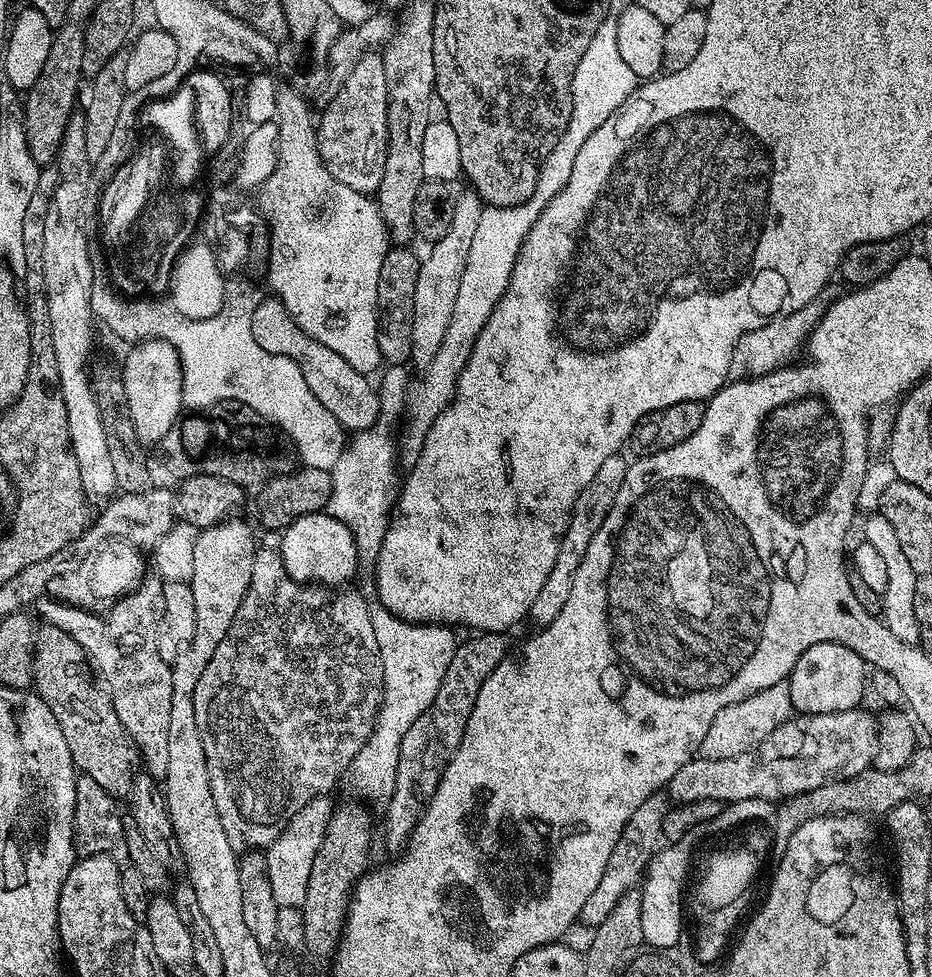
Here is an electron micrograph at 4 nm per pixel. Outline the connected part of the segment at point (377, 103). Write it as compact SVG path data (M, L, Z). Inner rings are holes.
M376 54L361 55L341 84L336 97L318 116L316 152L324 169L342 186L375 194L382 182L382 170L386 170L388 150L388 91L383 59Z

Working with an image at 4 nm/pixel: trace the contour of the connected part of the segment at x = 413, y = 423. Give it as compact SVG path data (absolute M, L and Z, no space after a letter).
M605 22L598 30L598 34L594 34L590 46L586 46L586 54L582 54L582 62L578 62L578 70L574 70L570 122L566 126L562 138L558 138L554 150L550 150L550 154L544 159L538 174L538 182L534 186L534 194L530 194L530 198L526 198L526 202L522 202L518 206L506 206L505 208L485 206L482 210L482 218L478 218L478 227L470 245L470 255L466 257L466 271L462 274L462 283L458 285L458 298L454 302L454 314L450 314L450 326L446 326L442 346L438 348L434 362L428 368L423 369L421 376L424 377L421 380L413 379L408 386L403 415L406 423L402 428L403 435L398 440L398 456L403 463L405 460L405 465L411 466L416 463L416 459L420 456L420 445L424 436L438 418L438 414L442 414L444 407L456 395L458 378L470 358L472 343L475 342L478 334L482 334L482 326L486 326L486 322L496 309L496 303L500 301L502 294L506 294L508 284L512 281L514 262L522 250L526 234L530 234L530 230L534 226L534 222L538 222L542 210L546 210L546 206L560 193L562 186L566 186L567 180L570 179L570 170L574 170L574 158L578 158L578 150L582 150L582 144L586 142L586 138L590 138L590 134L594 134L594 130L598 130L598 126L602 126L602 122L606 122L606 118L610 118L610 114L614 114L614 110L618 110L618 106L622 106L622 102L626 102L626 98L630 98L630 94L637 86L638 77L634 74L634 70L630 70L630 66L626 66L622 53L618 51L616 29L611 23Z

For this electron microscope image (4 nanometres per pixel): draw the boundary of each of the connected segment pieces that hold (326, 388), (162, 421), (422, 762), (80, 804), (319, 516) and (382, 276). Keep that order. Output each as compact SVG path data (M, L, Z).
M269 297L253 307L250 332L254 342L268 354L291 358L302 370L310 392L343 425L345 431L355 432L370 427L379 414L378 392L375 385L370 384L371 379L352 368L337 351L305 334L285 310L284 304L278 298Z
M142 340L127 349L123 360L122 375L128 403L126 419L132 423L131 431L145 446L159 445L160 439L170 429L177 427L176 419L184 408L182 366L178 350L165 340Z
M486 632L469 636L472 637L465 644L464 641L457 643L454 658L450 658L450 666L446 666L446 674L442 677L442 686L438 686L438 694L434 694L434 702L422 714L418 714L414 726L410 726L410 730L406 730L406 738L402 738L398 778L394 778L394 794L384 810L384 840L393 854L399 853L407 845L434 790L438 790L438 782L450 758L454 758L462 742L462 734L466 734L466 722L470 722L482 682L486 682L494 666L505 658L505 633Z
M83 774L76 778L76 850L80 856L90 854L110 854L114 862L120 868L120 881L122 882L122 894L126 898L126 906L130 914L137 918L147 917L150 893L142 882L138 870L130 862L130 850L126 846L124 837L124 816L116 809L117 797L111 796L94 778Z
M326 511L298 518L289 528L283 529L281 536L284 537L278 543L278 551L284 559L286 570L295 580L315 582L320 586L344 586L356 572L358 555L351 531L342 521L329 516Z
M408 246L389 247L386 258L382 258L382 270L378 270L378 298L376 299L376 329L378 350L385 365L407 365L412 359L412 335L414 334L414 289L418 283L421 257L415 256Z

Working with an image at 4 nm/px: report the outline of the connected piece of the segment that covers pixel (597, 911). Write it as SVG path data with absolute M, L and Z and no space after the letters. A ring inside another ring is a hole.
M657 794L646 798L646 802L642 802L642 806L638 806L638 810L634 810L634 814L630 814L630 822L626 822L626 830L622 830L622 838L618 838L618 842L614 842L614 851L610 853L610 862L606 862L606 874L602 874L602 879L598 881L598 887L594 890L594 894L590 894L586 906L582 906L580 911L580 920L588 923L589 929L594 930L602 922L606 922L610 910L614 910L614 906L618 906L618 898L622 898L622 894L626 894L641 883L644 870L648 867L649 860L652 859L661 843L660 831L667 809L665 797Z

